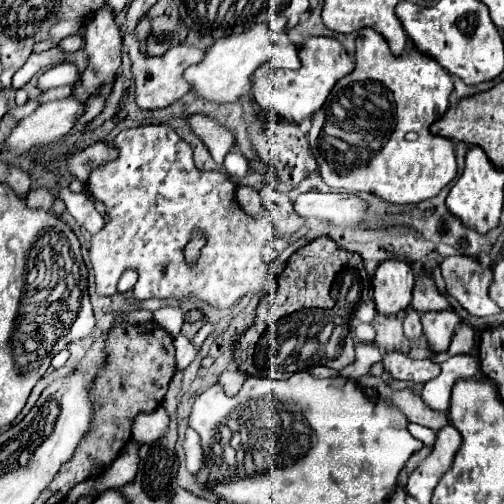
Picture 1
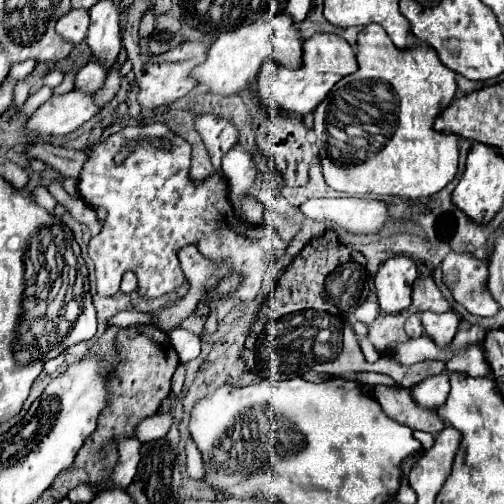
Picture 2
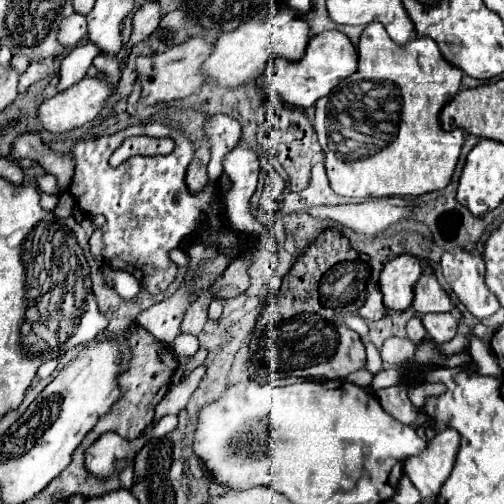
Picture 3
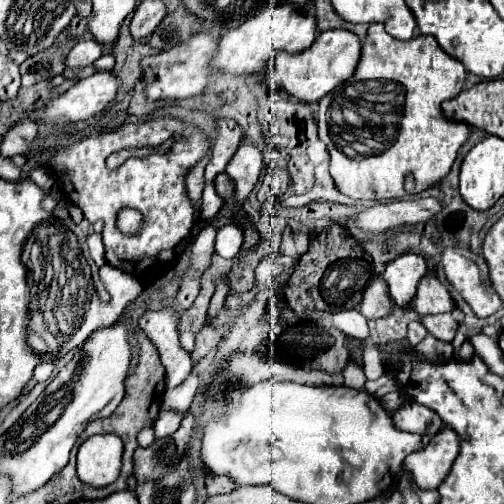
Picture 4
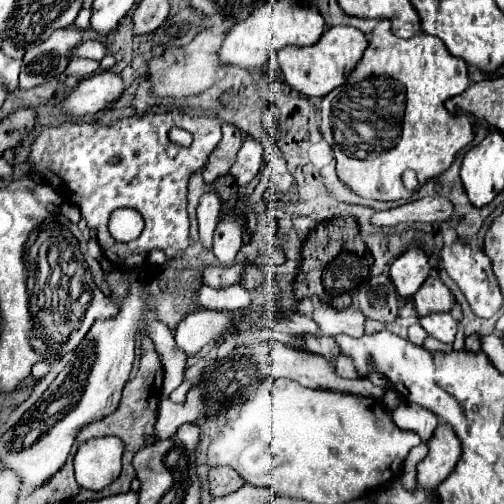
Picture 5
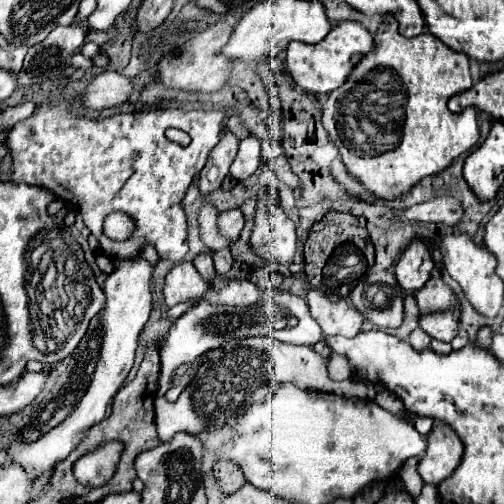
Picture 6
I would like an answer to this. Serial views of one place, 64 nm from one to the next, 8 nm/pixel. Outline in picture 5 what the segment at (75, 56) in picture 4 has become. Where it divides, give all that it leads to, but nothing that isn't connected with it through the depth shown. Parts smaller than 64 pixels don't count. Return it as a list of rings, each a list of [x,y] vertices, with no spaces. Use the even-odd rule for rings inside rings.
[[[84,40],[80,44],[80,48],[76,48],[74,56],[80,56],[80,58],[90,58],[90,60],[102,60],[106,54],[106,48],[102,42],[92,42],[92,40]]]

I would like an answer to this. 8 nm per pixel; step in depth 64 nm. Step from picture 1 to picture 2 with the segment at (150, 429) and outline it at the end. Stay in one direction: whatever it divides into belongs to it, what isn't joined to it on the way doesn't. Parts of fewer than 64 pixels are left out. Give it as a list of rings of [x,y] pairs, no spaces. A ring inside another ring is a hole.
[[[162,414],[150,416],[148,420],[144,420],[144,424],[138,426],[136,436],[140,442],[152,442],[152,440],[160,440],[172,426],[172,418],[162,418]]]

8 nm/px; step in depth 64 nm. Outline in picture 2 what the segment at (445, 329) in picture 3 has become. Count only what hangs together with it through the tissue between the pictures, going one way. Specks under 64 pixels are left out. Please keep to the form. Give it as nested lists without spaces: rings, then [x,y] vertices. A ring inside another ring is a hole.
[[[422,312],[422,326],[426,330],[426,334],[434,340],[434,344],[438,348],[446,346],[452,342],[452,338],[456,336],[458,330],[458,322],[460,316],[456,312],[446,312],[446,314],[434,314],[434,312]]]

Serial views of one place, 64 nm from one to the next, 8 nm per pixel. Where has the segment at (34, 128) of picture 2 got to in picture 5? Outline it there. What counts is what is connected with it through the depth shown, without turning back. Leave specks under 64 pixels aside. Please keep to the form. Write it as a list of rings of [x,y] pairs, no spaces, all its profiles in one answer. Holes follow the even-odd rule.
[[[106,70],[82,80],[74,92],[64,100],[64,112],[74,116],[94,114],[116,102],[124,92],[124,82],[118,74]]]

